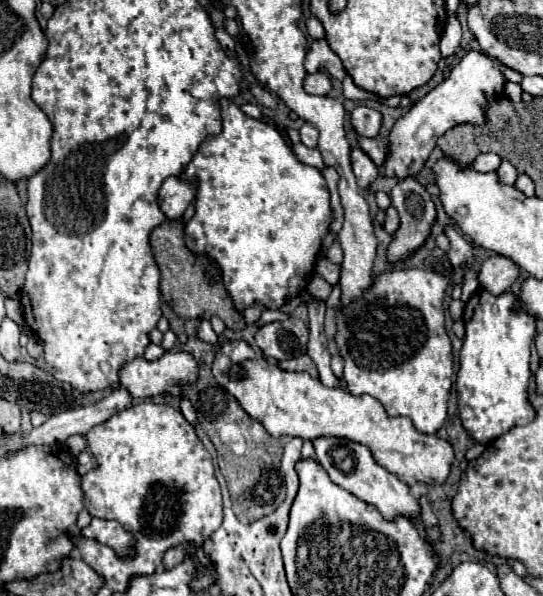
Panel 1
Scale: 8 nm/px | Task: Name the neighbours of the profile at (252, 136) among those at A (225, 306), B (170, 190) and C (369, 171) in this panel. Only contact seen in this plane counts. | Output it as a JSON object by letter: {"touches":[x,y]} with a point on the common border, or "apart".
{"A":{"touches":[215,262]},"B":{"touches":[190,180]},"C":"apart"}

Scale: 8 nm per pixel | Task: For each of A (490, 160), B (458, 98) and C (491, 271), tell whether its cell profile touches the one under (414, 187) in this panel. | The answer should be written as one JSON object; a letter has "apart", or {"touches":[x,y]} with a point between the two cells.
{"A":"apart","B":{"touches":[406,177]},"C":"apart"}

